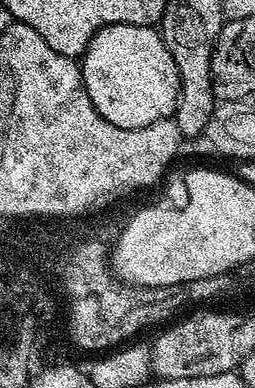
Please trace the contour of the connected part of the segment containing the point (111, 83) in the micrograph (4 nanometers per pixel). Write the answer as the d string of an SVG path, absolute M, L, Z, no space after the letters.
M114 24L108 28L101 29L91 40L87 51L83 53L81 67L83 70L83 85L85 86L85 90L97 110L97 114L101 118L105 118L105 122L113 122L113 126L121 126L122 128L144 128L153 122L161 122L162 120L169 120L174 117L175 107L179 101L179 91L181 90L181 78L177 70L177 62L173 62L173 54L169 50L169 46L165 46L162 35L154 27L145 24Z

